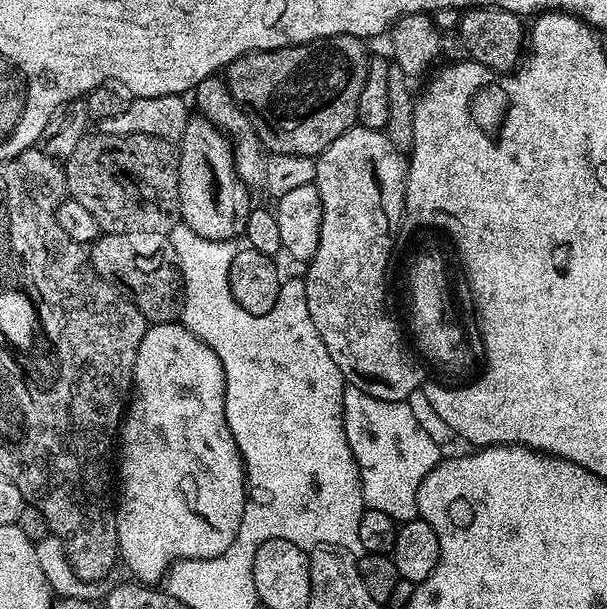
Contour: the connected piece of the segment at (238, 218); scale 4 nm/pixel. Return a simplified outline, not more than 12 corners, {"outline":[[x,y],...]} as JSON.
{"outline":[[188,118],[179,214],[201,237],[243,235],[253,195],[231,140]]}

